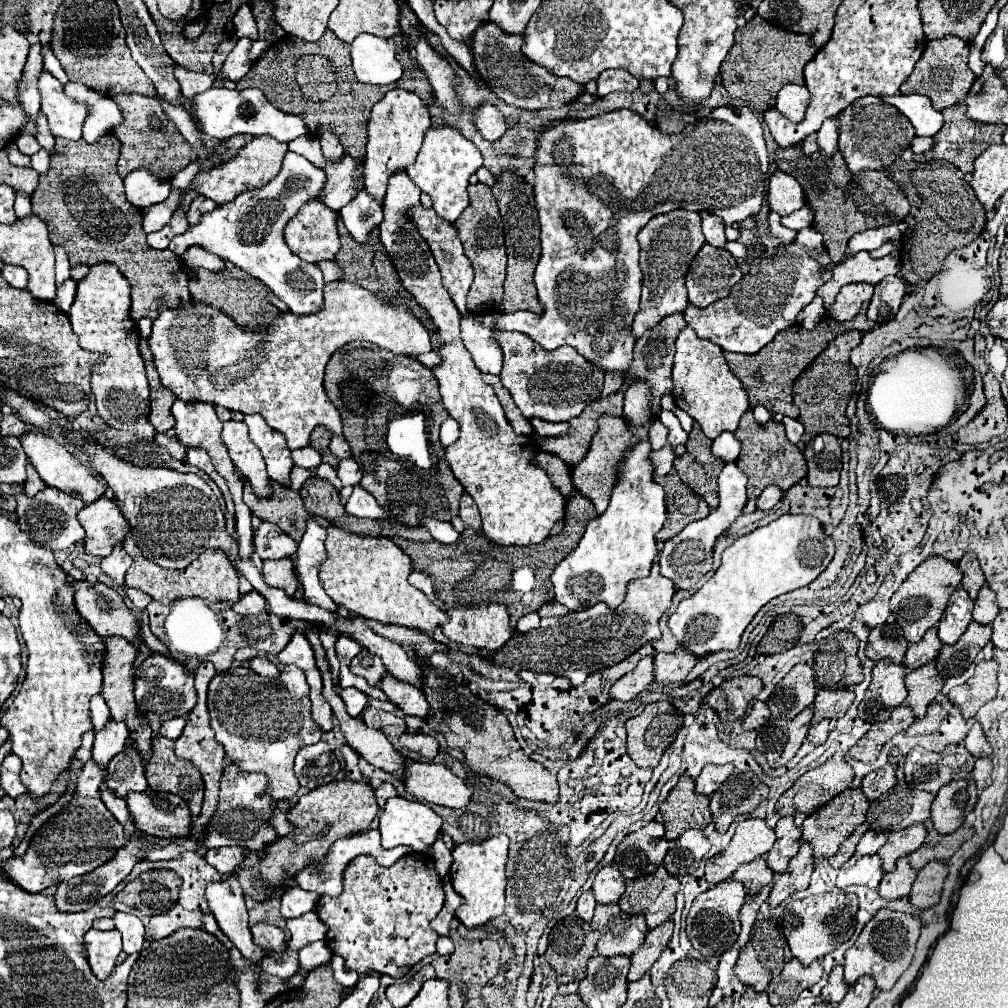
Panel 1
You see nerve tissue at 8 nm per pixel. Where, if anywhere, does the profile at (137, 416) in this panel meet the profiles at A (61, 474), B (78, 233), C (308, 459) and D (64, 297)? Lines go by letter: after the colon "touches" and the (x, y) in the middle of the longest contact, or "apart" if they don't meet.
A: apart
B: touches (128, 283)
C: apart
D: touches (74, 297)

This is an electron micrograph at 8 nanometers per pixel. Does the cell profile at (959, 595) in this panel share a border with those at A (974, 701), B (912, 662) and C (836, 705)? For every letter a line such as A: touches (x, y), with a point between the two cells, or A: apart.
A: apart
B: touches (938, 636)
C: apart

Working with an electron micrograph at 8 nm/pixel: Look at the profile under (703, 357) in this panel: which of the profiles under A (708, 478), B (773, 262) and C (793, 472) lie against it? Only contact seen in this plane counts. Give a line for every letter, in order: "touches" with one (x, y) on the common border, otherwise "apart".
A: touches (702, 430)
B: touches (704, 338)
C: touches (739, 419)

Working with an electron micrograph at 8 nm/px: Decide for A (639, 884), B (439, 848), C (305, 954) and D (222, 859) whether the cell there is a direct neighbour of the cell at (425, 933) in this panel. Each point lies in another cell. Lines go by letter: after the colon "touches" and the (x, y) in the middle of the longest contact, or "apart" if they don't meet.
A: apart
B: touches (435, 867)
C: touches (328, 947)
D: apart

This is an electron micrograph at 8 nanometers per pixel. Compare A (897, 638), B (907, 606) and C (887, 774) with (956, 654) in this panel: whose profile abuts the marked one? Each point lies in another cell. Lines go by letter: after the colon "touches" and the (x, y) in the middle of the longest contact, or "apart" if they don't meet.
A: apart
B: apart
C: apart

